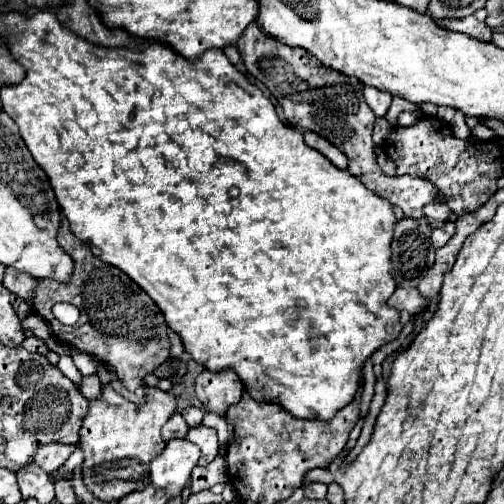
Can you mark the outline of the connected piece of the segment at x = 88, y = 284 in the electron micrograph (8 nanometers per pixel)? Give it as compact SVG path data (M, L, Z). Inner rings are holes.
M61 217L57 239L61 249L71 255L75 269L67 283L57 283L51 279L37 281L37 287L31 293L35 313L39 313L51 325L57 339L97 357L99 361L109 363L115 369L119 381L129 391L135 391L137 387L141 387L145 375L149 375L155 367L169 359L167 323L161 317L159 307L123 271L97 259L89 251L89 247L71 233L69 221L65 217ZM59 301L73 303L81 311L81 317L75 325L65 327L53 317L51 307Z

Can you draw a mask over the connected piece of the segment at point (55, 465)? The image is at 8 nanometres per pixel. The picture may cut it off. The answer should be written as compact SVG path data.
M47 443L45 447L37 449L33 463L37 463L43 471L51 473L59 469L75 449L77 449L75 445L67 445L67 443Z

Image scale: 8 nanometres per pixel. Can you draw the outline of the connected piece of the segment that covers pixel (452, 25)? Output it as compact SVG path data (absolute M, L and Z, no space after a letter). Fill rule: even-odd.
M473 15L471 17L463 17L463 19L439 19L435 23L439 27L443 27L443 29L465 33L465 35L475 37L479 41L491 41L491 29L485 23L477 21Z

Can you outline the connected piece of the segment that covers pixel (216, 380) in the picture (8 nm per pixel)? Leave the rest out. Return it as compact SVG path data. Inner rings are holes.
M203 371L197 377L195 393L197 393L197 399L203 403L203 407L209 413L223 417L231 405L239 403L243 395L243 387L235 371L225 371L225 373Z

